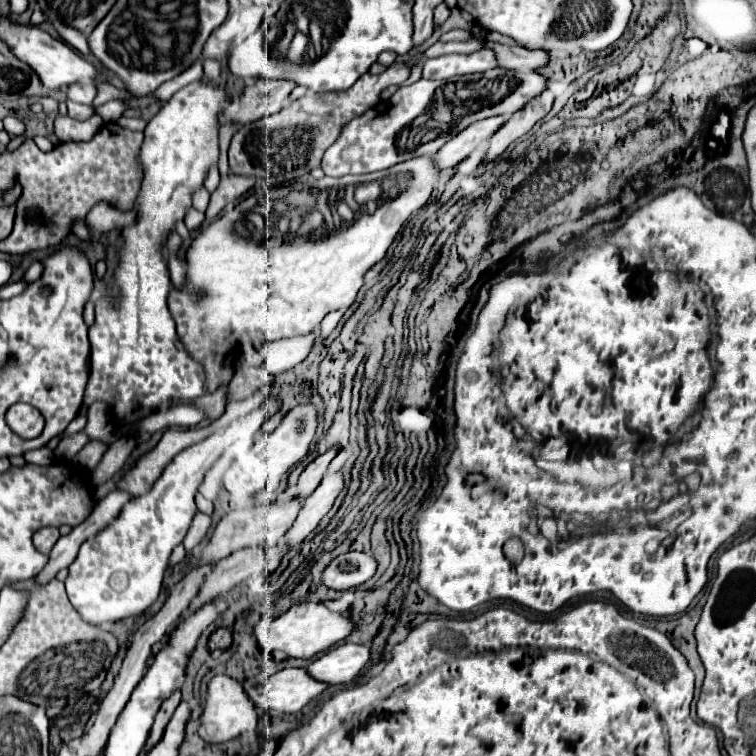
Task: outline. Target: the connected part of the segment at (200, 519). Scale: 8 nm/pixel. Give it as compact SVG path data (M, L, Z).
M197 512L197 514L195 514L195 520L193 520L193 524L191 524L191 530L187 532L187 536L185 536L185 540L183 540L185 550L191 552L191 550L205 538L205 534L207 534L209 528L211 528L211 518L209 518L207 514Z

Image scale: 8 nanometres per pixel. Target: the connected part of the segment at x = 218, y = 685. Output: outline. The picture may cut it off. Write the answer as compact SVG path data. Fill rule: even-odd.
M215 676L209 682L209 690L207 690L207 700L205 700L205 710L201 716L201 738L211 742L211 744L219 744L219 742L229 742L245 732L249 732L251 728L255 728L259 724L259 712L257 706L253 704L251 698L247 698L243 686L229 678L229 676Z

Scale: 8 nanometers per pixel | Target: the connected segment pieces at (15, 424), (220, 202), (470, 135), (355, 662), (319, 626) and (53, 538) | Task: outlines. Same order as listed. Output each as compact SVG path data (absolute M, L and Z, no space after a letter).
M13 404L7 410L5 420L7 420L9 428L15 434L19 434L21 438L37 438L45 426L41 412L37 408L33 408L31 404Z
M231 174L231 176L227 176L227 178L221 178L221 184L219 184L219 188L211 194L211 202L209 202L209 208L207 208L207 212L205 212L207 222L215 220L215 218L221 214L221 210L223 210L231 200L243 196L243 194L245 194L247 190L251 190L253 186L255 186L255 180L245 178L245 176L235 176L235 174Z
M495 116L495 118L485 118L479 120L475 124L471 124L469 128L465 128L463 132L459 132L457 136L453 136L437 154L435 154L435 162L441 168L451 168L457 166L461 160L465 160L485 138L491 138L503 124L507 122L505 116Z
M349 642L317 658L313 664L307 666L307 672L319 682L349 684L359 676L359 672L369 664L369 660L371 660L369 646Z
M303 602L303 604L293 604L285 614L281 614L275 620L261 618L261 622L255 628L255 634L261 640L263 648L269 650L271 654L287 652L291 658L309 660L309 658L329 650L337 642L345 640L353 630L355 630L355 622L351 620L351 616L347 616L343 612L331 612L323 604Z
M41 528L33 534L33 546L43 552L43 554L49 554L51 548L55 546L55 542L59 540L59 530L57 528Z

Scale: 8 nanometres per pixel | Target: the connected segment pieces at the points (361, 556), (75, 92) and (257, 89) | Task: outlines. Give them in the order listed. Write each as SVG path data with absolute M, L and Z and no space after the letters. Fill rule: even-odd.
M347 552L337 556L323 572L323 584L335 590L347 590L365 584L377 572L377 560L365 552Z
M71 84L69 90L67 90L67 96L75 102L81 102L81 104L93 104L95 96L97 96L97 88L95 86L89 86L89 84Z
M259 78L253 86L247 86L241 96L229 102L229 106L223 110L223 120L247 124L275 114L289 104L289 96L295 86L297 84L293 80Z

